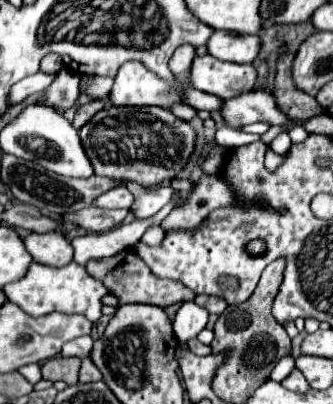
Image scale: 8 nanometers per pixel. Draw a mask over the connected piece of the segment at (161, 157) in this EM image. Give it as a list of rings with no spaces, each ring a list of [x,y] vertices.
[[[106,107],[78,133],[84,153],[94,167],[94,175],[114,181],[136,181],[144,187],[178,177],[196,141],[192,125],[162,107]]]

